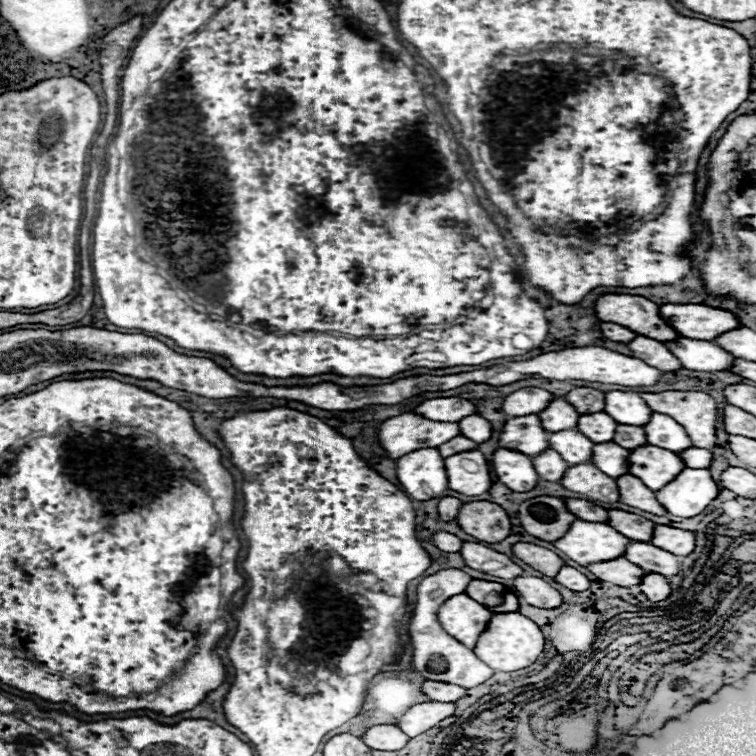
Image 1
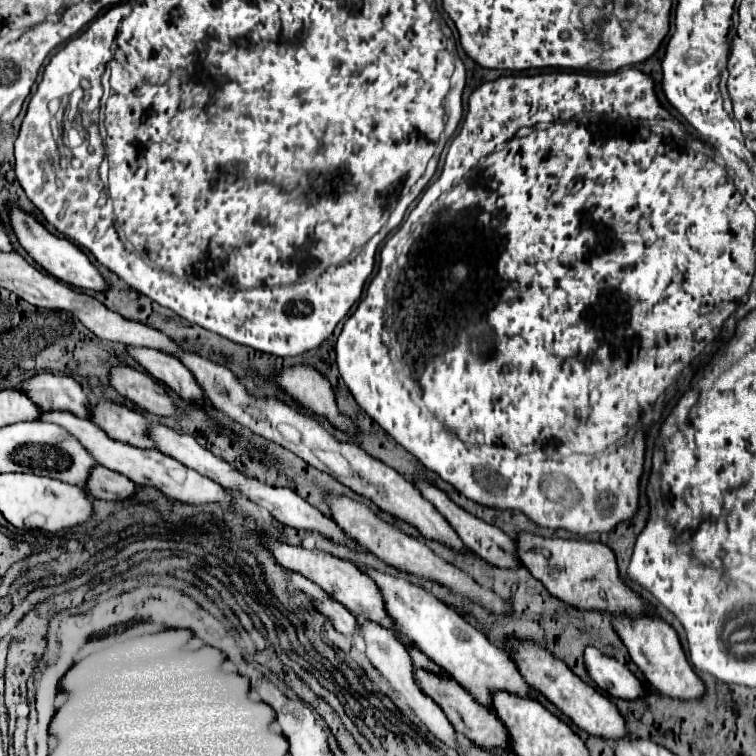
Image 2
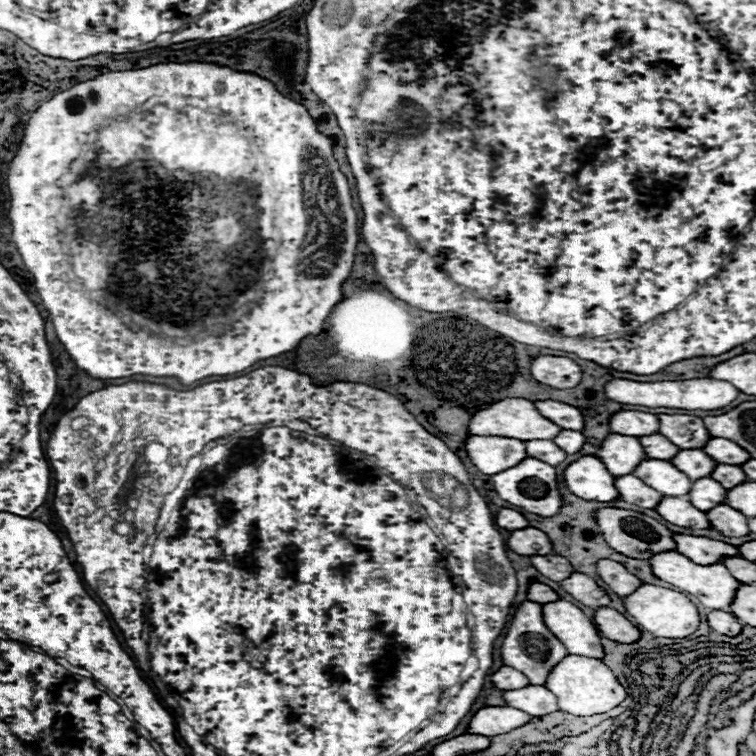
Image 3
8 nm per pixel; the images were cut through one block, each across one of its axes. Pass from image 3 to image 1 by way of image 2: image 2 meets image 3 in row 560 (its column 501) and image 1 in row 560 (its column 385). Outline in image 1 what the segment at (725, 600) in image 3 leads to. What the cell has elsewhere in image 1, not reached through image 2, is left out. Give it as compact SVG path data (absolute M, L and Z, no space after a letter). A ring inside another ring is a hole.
M574 520L568 532L552 544L570 560L578 562L580 566L588 566L590 562L602 562L622 556L622 550L628 542L630 540L626 536L610 530L610 526L602 522Z

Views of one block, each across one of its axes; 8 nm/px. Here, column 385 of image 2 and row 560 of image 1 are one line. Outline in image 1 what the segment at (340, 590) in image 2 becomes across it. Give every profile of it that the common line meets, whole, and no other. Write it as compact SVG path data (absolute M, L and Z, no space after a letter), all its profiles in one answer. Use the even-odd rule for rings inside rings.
M614 558L608 562L594 562L590 566L586 566L598 580L602 582L610 582L616 586L634 586L642 580L644 570L638 570L638 566L626 562L626 558Z

